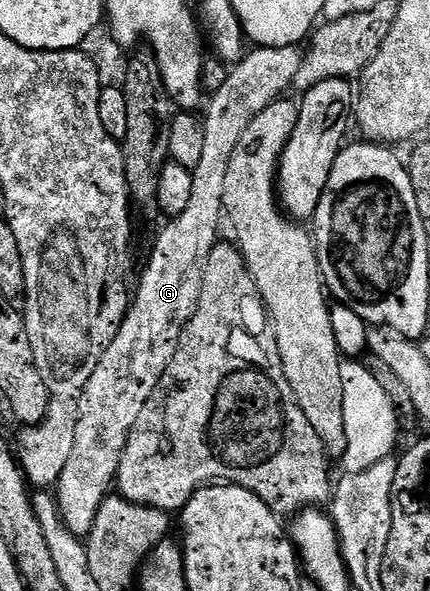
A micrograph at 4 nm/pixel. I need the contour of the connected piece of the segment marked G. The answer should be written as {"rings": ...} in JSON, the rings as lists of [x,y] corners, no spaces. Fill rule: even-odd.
{"rings":[[[282,46],[281,48],[261,48],[253,47],[251,51],[240,57],[231,65],[226,83],[217,90],[211,93],[208,104],[208,113],[203,113],[202,119],[205,126],[206,139],[203,145],[203,155],[196,168],[192,169],[192,177],[194,178],[194,186],[192,188],[190,203],[187,204],[186,210],[182,210],[182,214],[171,217],[167,221],[168,225],[160,232],[160,237],[156,240],[156,245],[152,248],[152,253],[148,256],[148,265],[144,268],[144,273],[140,276],[140,285],[135,285],[134,295],[131,297],[128,313],[124,316],[122,326],[118,330],[118,334],[114,338],[114,342],[110,342],[110,346],[106,346],[106,354],[102,354],[102,362],[98,362],[98,370],[94,370],[94,374],[90,374],[90,382],[86,382],[86,386],[82,390],[82,398],[80,399],[80,413],[78,414],[78,430],[74,430],[74,450],[70,450],[70,458],[66,461],[66,466],[62,470],[60,480],[54,486],[54,495],[62,518],[66,522],[68,529],[74,535],[81,538],[87,537],[88,532],[94,526],[94,518],[98,518],[98,510],[102,506],[102,502],[113,491],[116,482],[116,471],[122,462],[122,450],[126,450],[126,442],[130,438],[130,430],[134,426],[134,422],[138,422],[138,414],[142,414],[142,406],[146,406],[146,402],[150,398],[150,394],[154,394],[154,390],[158,386],[158,382],[162,378],[162,374],[170,366],[170,362],[174,358],[174,354],[178,350],[178,342],[180,335],[184,333],[184,328],[188,324],[188,320],[198,306],[198,298],[202,294],[202,278],[206,274],[206,262],[210,258],[210,250],[214,250],[214,246],[221,239],[220,236],[220,220],[222,224],[222,213],[224,212],[224,195],[226,194],[226,170],[230,170],[230,158],[234,158],[234,150],[238,150],[238,142],[242,142],[242,134],[246,134],[246,130],[250,130],[250,122],[254,122],[254,118],[258,114],[262,114],[262,110],[266,110],[266,106],[270,106],[275,100],[281,99],[285,95],[287,88],[291,89],[296,83],[296,75],[304,61],[304,52],[297,46]]]}

